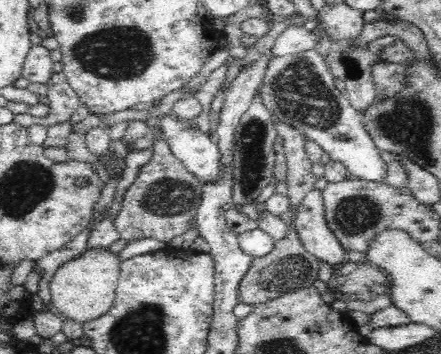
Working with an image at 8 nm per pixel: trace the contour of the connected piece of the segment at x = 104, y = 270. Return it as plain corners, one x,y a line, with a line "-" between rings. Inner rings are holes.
92,249
82,257
62,263
49,284
51,302
64,317
82,323
105,314
113,305
119,280
120,255
108,249

